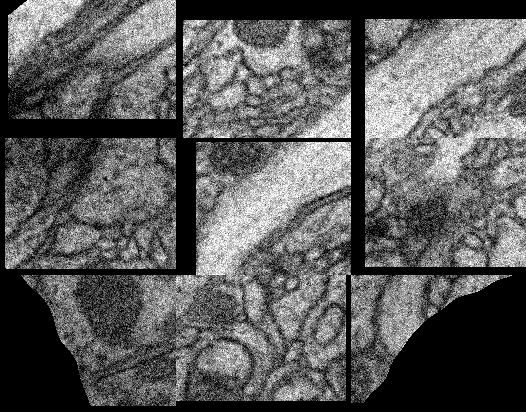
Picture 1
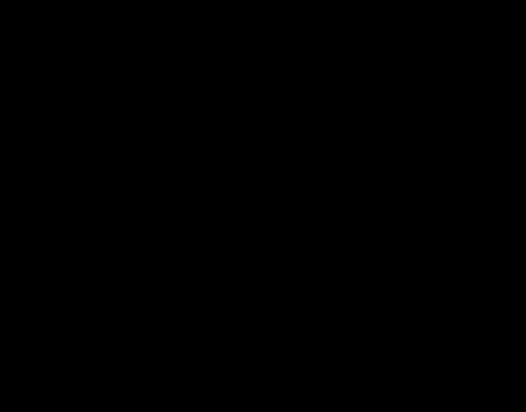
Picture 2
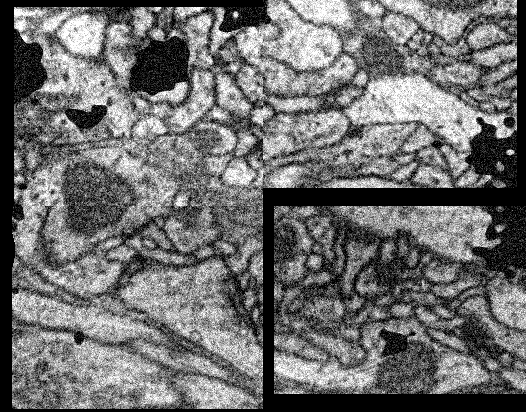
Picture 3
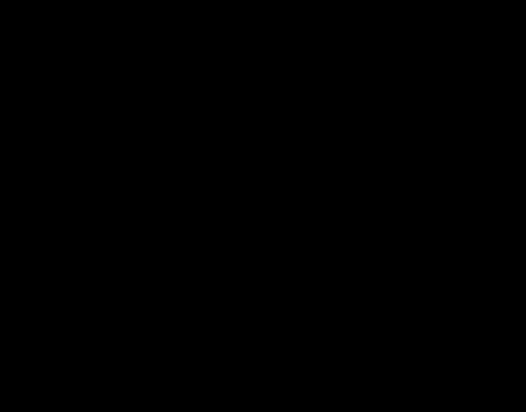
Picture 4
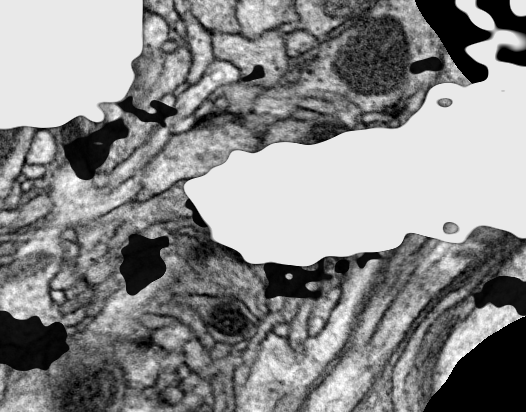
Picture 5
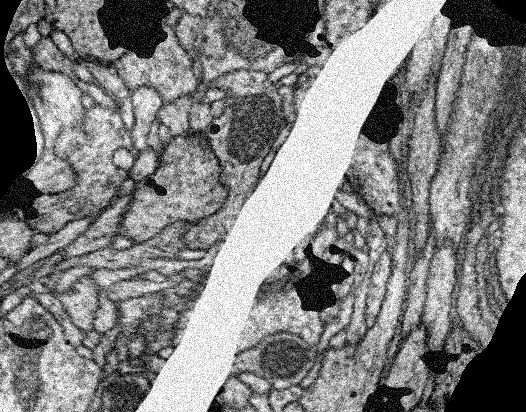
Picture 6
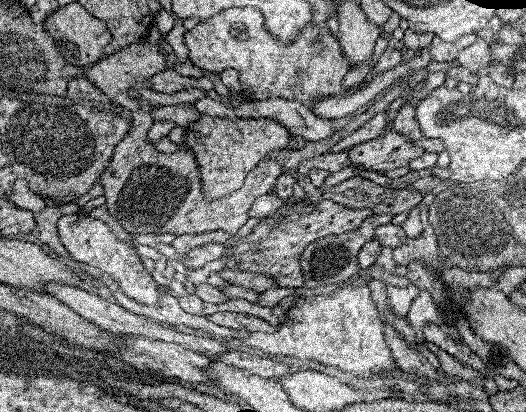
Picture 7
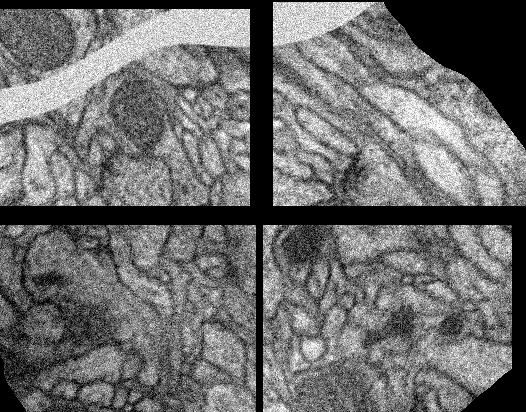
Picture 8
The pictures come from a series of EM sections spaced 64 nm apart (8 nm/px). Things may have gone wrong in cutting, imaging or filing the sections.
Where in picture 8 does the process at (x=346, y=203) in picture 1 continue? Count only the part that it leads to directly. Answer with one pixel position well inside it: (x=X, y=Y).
(x=136, y=189)

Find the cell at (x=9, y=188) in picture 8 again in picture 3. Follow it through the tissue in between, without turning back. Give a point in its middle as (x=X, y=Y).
(x=194, y=54)

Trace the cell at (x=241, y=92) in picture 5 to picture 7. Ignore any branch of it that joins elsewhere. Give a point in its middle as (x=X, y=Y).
(x=182, y=117)

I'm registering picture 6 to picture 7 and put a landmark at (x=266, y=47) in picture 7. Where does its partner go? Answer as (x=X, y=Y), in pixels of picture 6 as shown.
(x=78, y=173)

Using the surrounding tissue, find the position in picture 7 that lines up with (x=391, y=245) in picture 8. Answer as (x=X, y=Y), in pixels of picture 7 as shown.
(x=375, y=338)

